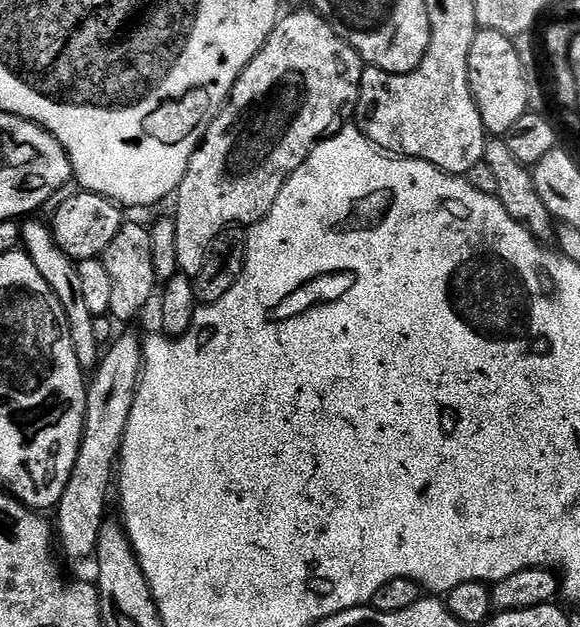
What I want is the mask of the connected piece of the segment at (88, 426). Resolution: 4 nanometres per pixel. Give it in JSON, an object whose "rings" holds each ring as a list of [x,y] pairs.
{"rings":[[[127,333],[117,338],[108,349],[106,346],[97,368],[86,382],[87,402],[77,463],[53,513],[53,529],[57,534],[58,548],[61,553],[63,548],[64,555],[75,561],[83,561],[86,557],[88,560],[94,554],[103,522],[108,520],[107,492],[113,489],[113,474],[123,451],[125,427],[133,411],[142,375],[143,343],[140,334]]]}

